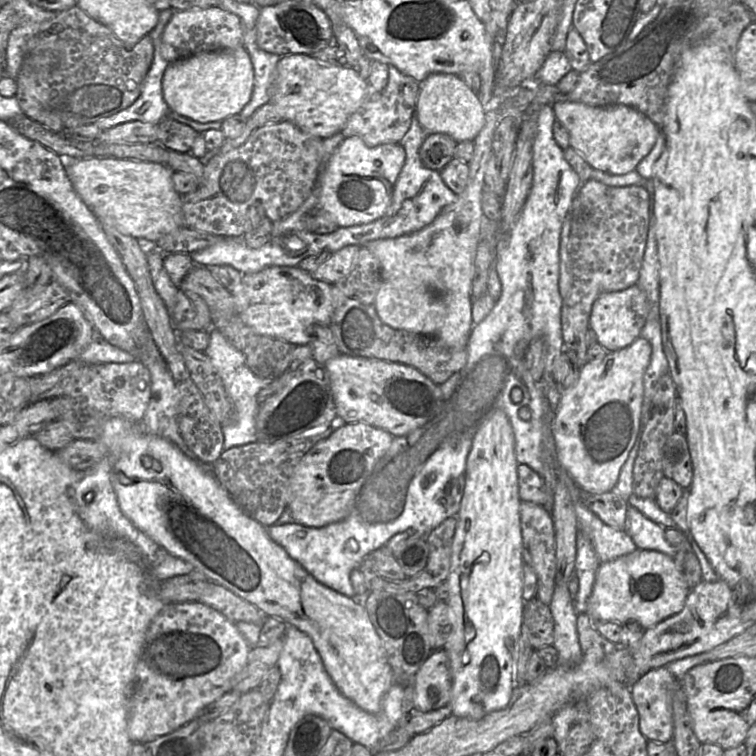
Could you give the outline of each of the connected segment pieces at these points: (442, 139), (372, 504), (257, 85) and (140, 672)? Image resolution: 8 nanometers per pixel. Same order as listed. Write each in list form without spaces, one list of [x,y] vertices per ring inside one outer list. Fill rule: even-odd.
[[[428,133],[419,150],[420,159],[426,167],[440,171],[454,158],[457,143],[445,133]]]
[[[551,105],[541,106],[538,112],[537,117],[537,127],[536,134],[533,142],[533,182],[532,186],[526,200],[526,203],[515,223],[512,230],[503,234],[500,241],[496,247],[496,260],[494,263],[494,267],[497,271],[499,279],[502,285],[501,296],[498,300],[496,300],[493,309],[490,313],[478,324],[475,324],[470,335],[469,343],[468,343],[468,357],[467,362],[464,368],[459,372],[460,379],[455,387],[452,397],[450,400],[445,402],[445,405],[441,412],[433,418],[431,421],[415,429],[404,436],[393,436],[393,441],[388,449],[388,451],[378,460],[373,470],[367,477],[363,486],[355,500],[355,504],[352,512],[343,520],[328,524],[323,527],[315,528],[315,527],[307,527],[301,525],[299,523],[293,522],[290,524],[274,524],[267,528],[267,532],[271,539],[275,541],[277,544],[281,545],[289,556],[297,561],[306,571],[308,571],[317,581],[322,583],[323,585],[343,594],[347,597],[353,598],[358,602],[361,602],[360,597],[356,594],[351,580],[350,574],[353,570],[358,569],[361,563],[375,550],[384,547],[385,544],[396,534],[405,532],[407,530],[415,530],[417,532],[431,532],[438,525],[440,525],[446,518],[451,516],[456,516],[459,509],[460,503],[464,494],[465,488],[465,472],[466,472],[466,460],[471,448],[472,437],[474,434],[474,430],[477,425],[481,422],[484,416],[492,409],[500,409],[507,416],[510,425],[512,427],[514,437],[515,437],[515,455],[516,460],[519,464],[526,464],[531,467],[534,471],[536,471],[542,478],[545,484],[545,492],[547,495],[547,504],[546,507],[551,507],[551,503],[553,500],[553,494],[556,487],[557,482],[559,481],[557,478],[557,466],[560,466],[556,459],[556,447],[554,444],[554,438],[552,434],[552,423],[554,417],[554,410],[551,407],[548,398],[545,393],[545,382],[546,383],[556,383],[553,377],[553,367],[556,359],[559,355],[565,351],[563,333],[562,333],[562,322],[561,322],[561,312],[564,299],[562,298],[559,290],[559,278],[560,278],[560,242],[561,242],[561,233],[563,229],[564,222],[566,218],[570,214],[570,210],[573,205],[573,200],[577,194],[579,187],[582,184],[582,180],[579,175],[575,172],[575,170],[570,166],[564,156],[564,150],[558,145],[554,138],[553,134],[553,125],[556,121],[555,113],[552,109]],[[537,337],[540,337],[545,342],[545,357],[544,357],[544,368],[543,368],[543,379],[541,382],[535,382],[531,376],[531,371],[526,368],[526,362],[524,361],[524,353],[526,352],[528,346],[531,341]],[[513,388],[519,388],[523,391],[523,399],[519,403],[513,402],[511,398],[511,392]],[[521,407],[528,407],[530,409],[531,418],[529,420],[523,420],[519,417],[519,410]]]
[[[244,28],[243,46],[253,65],[254,87],[249,103],[239,114],[242,119],[249,119],[260,107],[272,100],[276,67],[281,57],[258,46],[255,28]]]
[[[198,601],[170,602],[165,604],[149,625],[135,668],[133,692],[129,702],[128,715],[128,732],[133,743],[151,742],[177,730],[196,718],[205,707],[232,691],[233,679],[245,667],[250,650],[251,647],[246,643],[236,624],[215,609]]]

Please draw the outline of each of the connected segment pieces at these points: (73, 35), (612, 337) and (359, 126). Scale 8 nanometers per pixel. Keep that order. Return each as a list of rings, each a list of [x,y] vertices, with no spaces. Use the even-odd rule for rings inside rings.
[[[76,5],[56,12],[26,44],[21,70],[15,80],[15,98],[23,115],[53,132],[92,125],[128,108],[138,99],[154,53],[149,36],[134,45],[125,44],[107,26]],[[34,51],[55,53],[56,65],[34,69],[26,63]]]
[[[638,284],[615,292],[602,293],[593,303],[589,327],[595,332],[597,341],[608,352],[623,349],[641,334],[647,320],[649,305],[644,291]]]
[[[389,65],[388,84],[381,91],[371,90],[359,109],[347,120],[340,132],[345,138],[357,136],[369,147],[382,144],[400,144],[411,126],[415,115],[420,83],[403,73],[397,67]]]

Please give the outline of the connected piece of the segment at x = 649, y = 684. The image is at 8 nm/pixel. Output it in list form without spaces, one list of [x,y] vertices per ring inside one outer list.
[[[667,667],[653,669],[643,675],[630,687],[632,699],[639,716],[639,729],[643,736],[652,742],[668,744],[674,736],[672,700],[680,686],[678,680]]]

